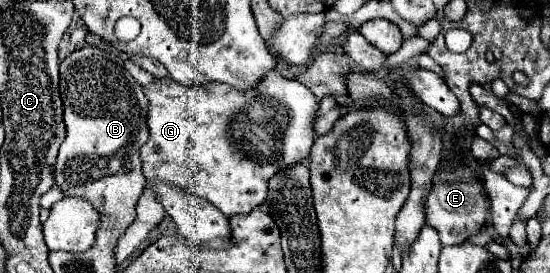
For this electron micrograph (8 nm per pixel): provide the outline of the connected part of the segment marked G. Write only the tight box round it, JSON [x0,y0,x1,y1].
[139,71,317,217]

